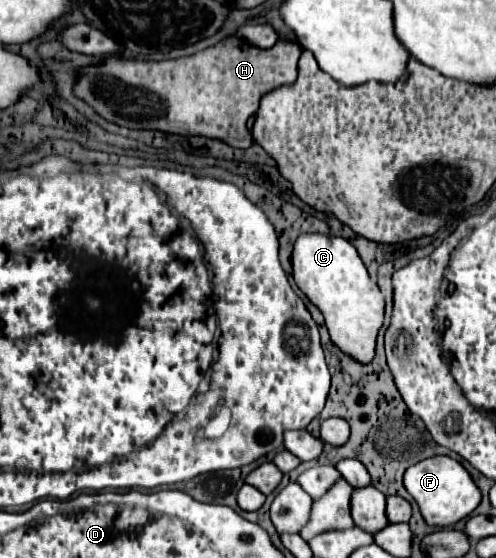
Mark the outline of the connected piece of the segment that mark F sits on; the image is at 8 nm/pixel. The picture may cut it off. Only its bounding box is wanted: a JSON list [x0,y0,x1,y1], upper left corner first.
[404,456,480,526]

